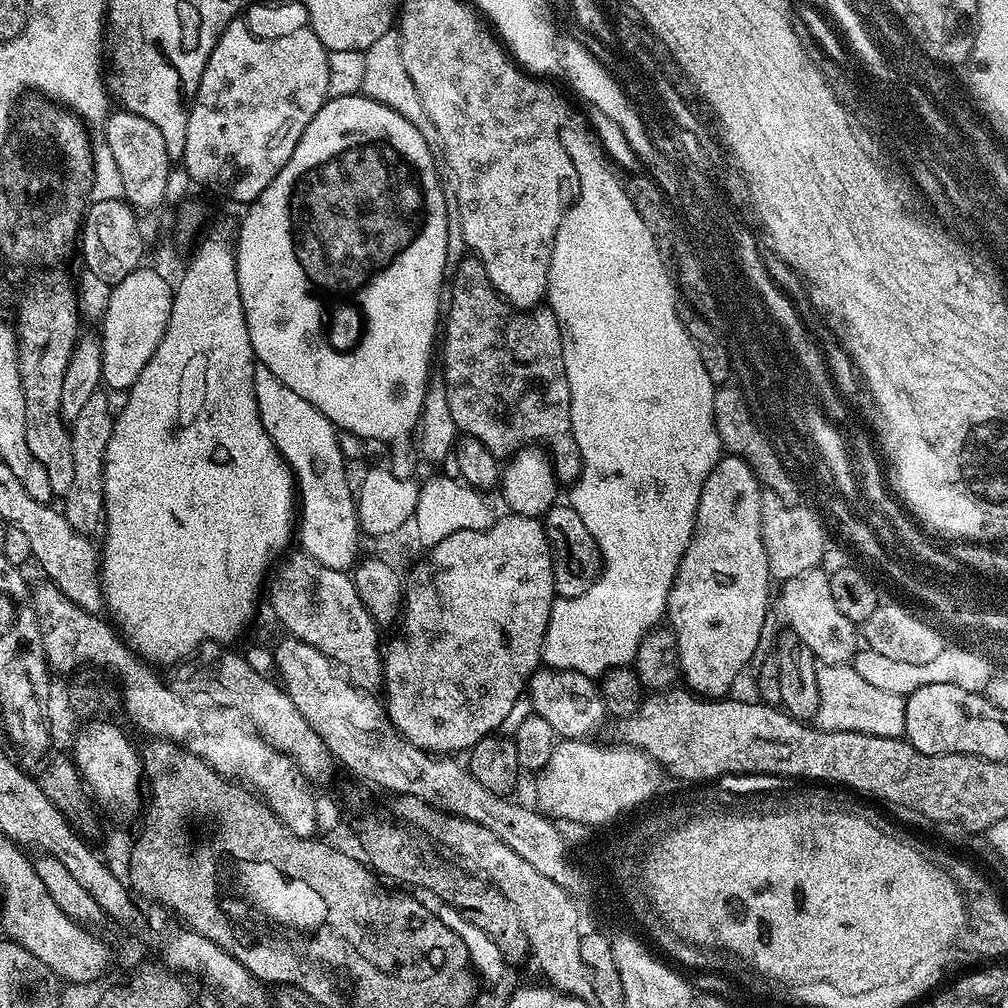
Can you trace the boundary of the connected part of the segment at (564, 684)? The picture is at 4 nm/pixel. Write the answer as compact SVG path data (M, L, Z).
M540 668L529 677L528 695L533 713L549 722L553 733L561 739L589 739L607 719L597 683L577 671L557 671Z

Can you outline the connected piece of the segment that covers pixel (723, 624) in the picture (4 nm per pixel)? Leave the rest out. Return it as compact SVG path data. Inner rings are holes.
M721 455L720 461L714 466L714 470L710 470L710 474L702 486L702 494L700 495L698 510L696 511L696 525L692 531L692 537L688 543L686 554L676 571L672 589L668 595L666 620L671 627L672 633L676 635L676 641L678 642L678 658L680 659L680 674L683 683L688 683L689 685L685 685L693 693L699 694L704 698L724 698L729 695L734 678L737 678L738 674L742 674L753 663L752 655L755 654L756 647L760 644L760 635L764 632L764 619L768 616L768 584L770 585L770 577L768 575L766 550L762 542L761 491L762 485L747 462L737 456Z

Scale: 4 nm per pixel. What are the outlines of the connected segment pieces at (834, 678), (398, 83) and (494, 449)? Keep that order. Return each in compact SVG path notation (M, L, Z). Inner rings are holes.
M817 663L820 691L819 727L825 732L861 732L871 736L904 736L906 726L905 697L870 686L848 664Z
M389 30L386 34L382 34L382 38L378 38L378 42L374 42L364 49L363 53L366 58L366 74L362 77L360 92L374 102L384 104L390 110L402 114L402 118L406 118L406 122L410 122L410 126L414 126L414 130L418 130L418 134L422 134L422 138L426 138L436 163L436 171L440 173L440 183L444 185L445 196L456 194L454 174L446 162L444 151L440 149L438 130L435 128L430 114L426 114L426 109L422 107L422 98L418 98L418 90L414 90L414 82L410 82L410 74L406 74L406 66L402 66L399 31Z
M471 254L465 255L457 272L451 276L450 292L451 288L452 305L449 308L447 305L446 319L442 324L442 379L457 433L478 439L490 454L498 458L507 458L525 446L543 446L552 461L557 481L561 485L571 485L580 476L580 451L578 442L572 437L570 386L566 378L560 327L552 309L540 306L533 312L513 310L494 290L482 262Z

